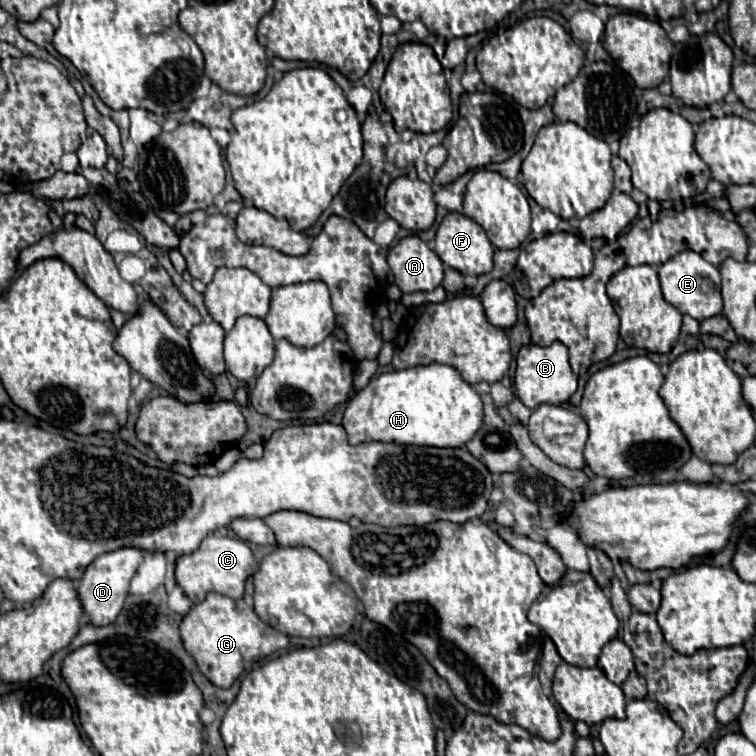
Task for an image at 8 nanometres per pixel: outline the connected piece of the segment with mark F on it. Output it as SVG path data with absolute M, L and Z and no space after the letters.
M450 212L446 214L446 218L440 222L438 232L436 232L436 240L434 240L434 252L440 256L440 260L444 264L448 264L450 268L462 272L464 276L480 276L492 270L492 254L494 254L494 246L490 244L488 236L484 234L484 228L480 224L476 224L474 220L470 220L464 214L458 212Z

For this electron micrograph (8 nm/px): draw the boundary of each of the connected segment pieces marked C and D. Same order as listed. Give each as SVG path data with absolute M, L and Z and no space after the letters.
M208 534L198 550L194 550L192 554L184 554L176 560L176 582L192 600L192 604L202 602L208 592L218 592L228 598L242 598L246 580L252 578L256 570L258 562L246 542L230 536Z
M124 546L120 550L112 550L108 554L98 556L84 572L80 586L78 586L78 596L80 602L84 606L84 612L90 618L90 624L94 626L106 626L112 624L116 620L116 616L120 614L124 600L128 596L128 586L140 566L140 562L144 560L146 552L144 550L136 550L132 546Z

